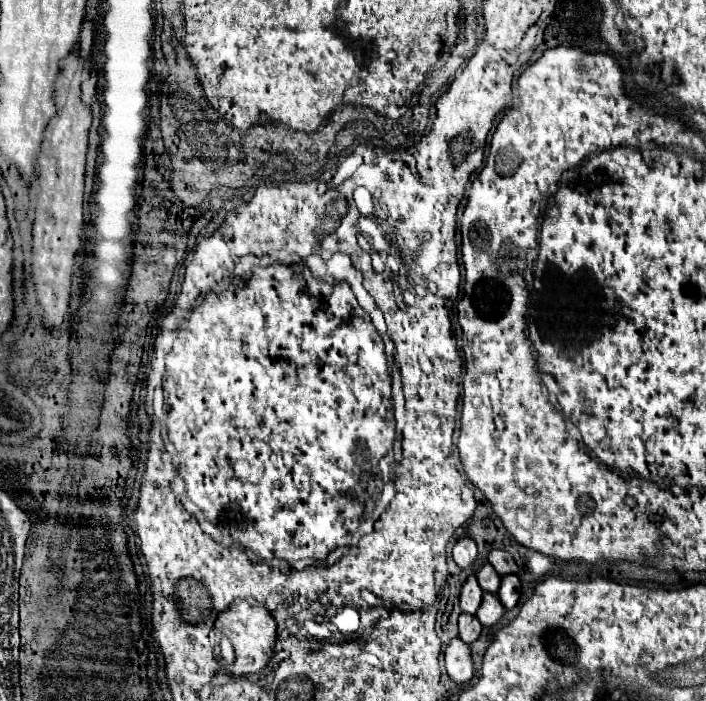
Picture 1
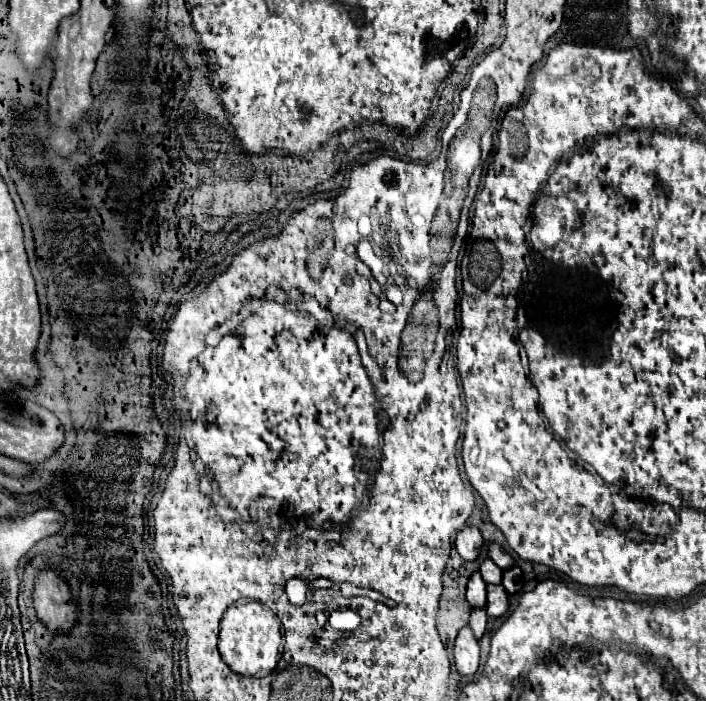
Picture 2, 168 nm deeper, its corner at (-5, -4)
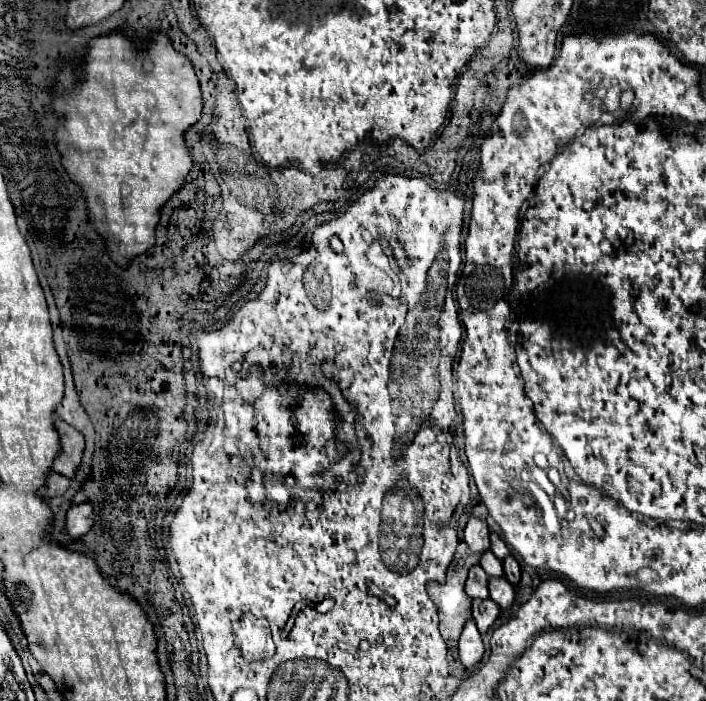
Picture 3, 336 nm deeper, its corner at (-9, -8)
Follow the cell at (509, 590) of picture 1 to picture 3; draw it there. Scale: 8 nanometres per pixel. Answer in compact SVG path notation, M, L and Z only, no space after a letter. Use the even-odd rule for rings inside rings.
M507 556L507 558L503 560L503 566L505 566L505 578L507 578L513 586L517 586L519 580L521 580L521 568L519 568L517 560L515 560L513 556Z

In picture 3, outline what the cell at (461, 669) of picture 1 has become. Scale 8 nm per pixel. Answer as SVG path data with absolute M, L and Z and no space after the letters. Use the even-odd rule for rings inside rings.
M469 620L459 638L459 660L467 670L471 670L475 668L475 664L481 662L481 658L483 658L483 640L473 620Z

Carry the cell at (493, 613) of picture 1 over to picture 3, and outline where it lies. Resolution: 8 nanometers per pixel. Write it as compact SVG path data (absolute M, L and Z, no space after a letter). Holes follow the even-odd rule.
M489 578L489 592L491 600L495 600L501 610L511 608L515 598L515 588L505 578Z

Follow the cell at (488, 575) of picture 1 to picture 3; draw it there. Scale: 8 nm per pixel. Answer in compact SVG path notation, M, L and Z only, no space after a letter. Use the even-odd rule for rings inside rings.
M487 550L487 552L481 554L481 568L487 572L489 578L503 576L503 564L495 558L495 554L491 550Z

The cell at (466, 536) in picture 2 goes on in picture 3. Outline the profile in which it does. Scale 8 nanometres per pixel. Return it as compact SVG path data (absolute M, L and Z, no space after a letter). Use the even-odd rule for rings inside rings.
M471 518L465 526L465 542L471 548L471 552L475 552L475 554L487 552L491 548L487 524L479 518Z

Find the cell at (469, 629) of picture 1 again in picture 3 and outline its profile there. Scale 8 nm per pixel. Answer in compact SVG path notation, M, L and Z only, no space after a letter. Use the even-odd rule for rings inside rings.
M491 598L473 600L473 620L477 622L477 628L481 634L485 634L489 630L489 626L495 622L499 612L501 612L499 606Z

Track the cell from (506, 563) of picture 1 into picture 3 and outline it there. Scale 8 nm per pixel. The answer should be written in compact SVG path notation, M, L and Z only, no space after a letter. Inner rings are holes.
M493 532L491 534L491 552L499 558L499 560L505 560L505 556L509 554L509 548L507 548L507 544Z

